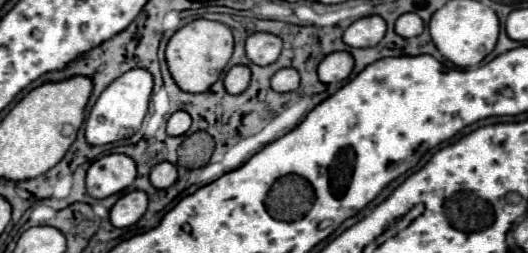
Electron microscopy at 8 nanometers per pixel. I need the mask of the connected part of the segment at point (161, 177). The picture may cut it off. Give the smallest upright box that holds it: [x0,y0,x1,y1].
[149,162,177,190]

